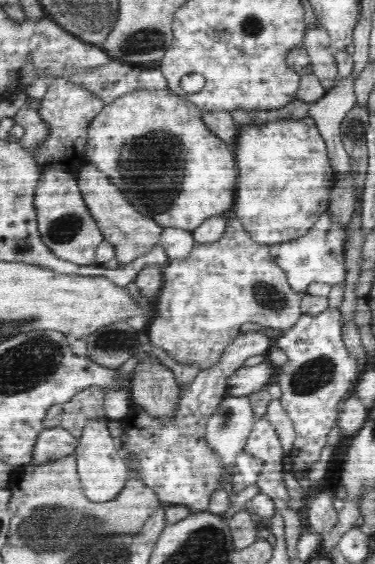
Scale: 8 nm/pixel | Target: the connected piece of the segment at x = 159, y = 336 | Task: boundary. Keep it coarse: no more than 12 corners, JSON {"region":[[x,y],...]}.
{"region":[[228,215],[169,260],[150,344],[210,369],[256,322],[303,314],[270,246]]}

